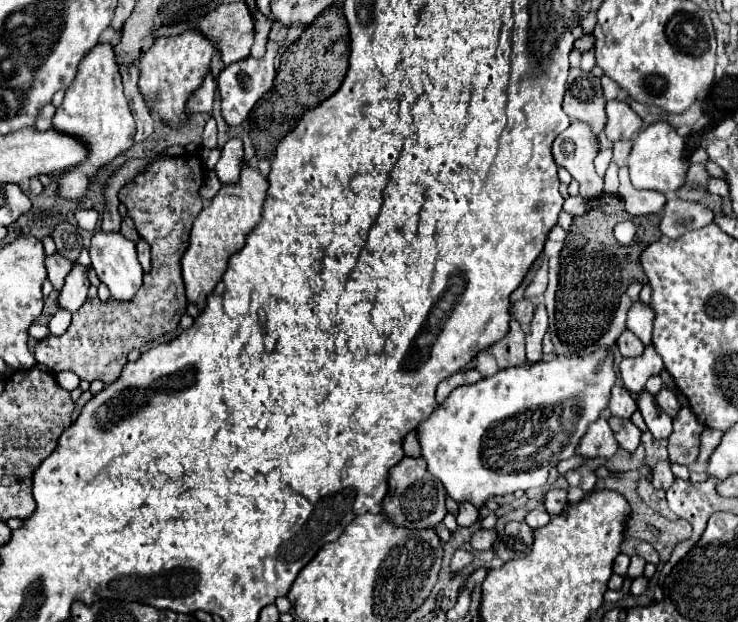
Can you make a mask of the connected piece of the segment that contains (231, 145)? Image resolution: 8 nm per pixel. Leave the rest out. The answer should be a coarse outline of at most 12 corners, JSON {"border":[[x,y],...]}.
{"border":[[229,139],[221,149],[215,173],[221,185],[239,179],[243,143]]}

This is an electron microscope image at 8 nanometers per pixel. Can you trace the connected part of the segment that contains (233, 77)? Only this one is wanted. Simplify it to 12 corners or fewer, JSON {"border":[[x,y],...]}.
{"border":[[281,43],[219,75],[223,117],[241,125],[273,87]]}

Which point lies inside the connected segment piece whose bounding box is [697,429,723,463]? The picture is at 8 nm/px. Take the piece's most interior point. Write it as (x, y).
(710, 439)

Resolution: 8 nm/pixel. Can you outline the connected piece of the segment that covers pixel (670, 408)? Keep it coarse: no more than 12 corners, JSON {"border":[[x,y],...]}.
{"border":[[667,389],[655,395],[655,401],[669,417],[675,417],[681,403]]}

